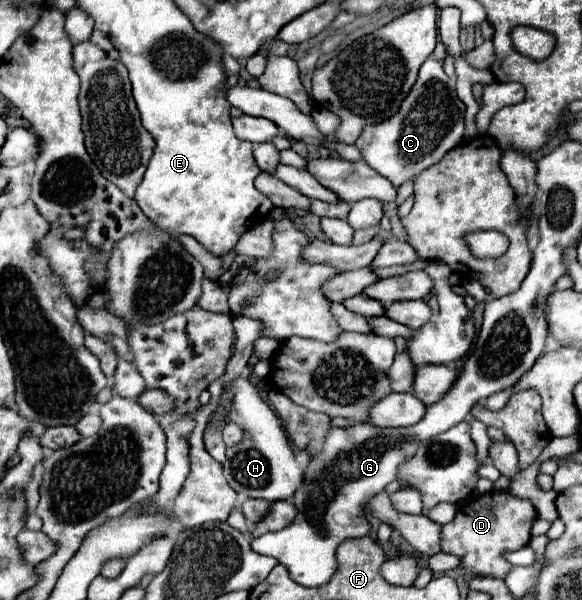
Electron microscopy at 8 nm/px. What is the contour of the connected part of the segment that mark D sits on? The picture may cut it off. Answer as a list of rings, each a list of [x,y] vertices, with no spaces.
[[[490,492],[458,510],[456,518],[442,528],[442,550],[462,560],[462,568],[474,576],[506,578],[510,564],[502,560],[506,548],[518,550],[528,544],[530,528],[536,520],[536,508],[528,500],[520,500],[510,492]]]

